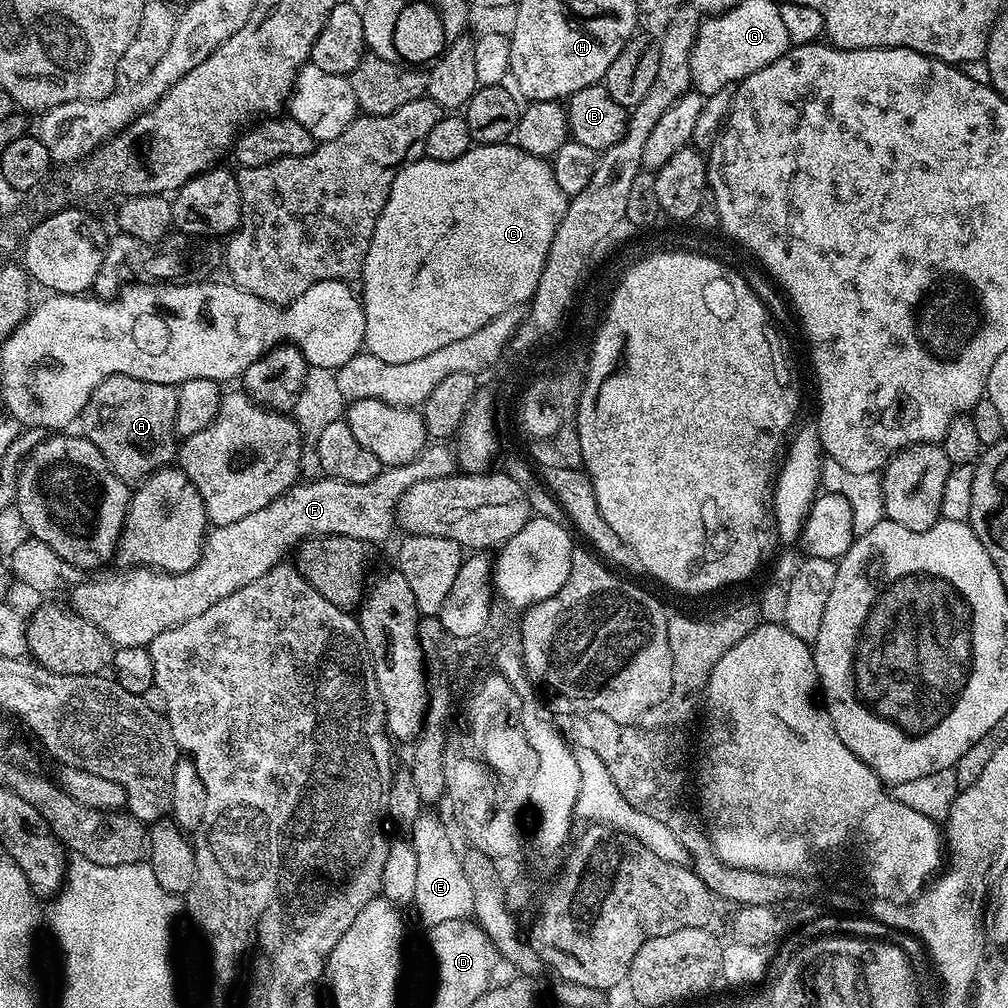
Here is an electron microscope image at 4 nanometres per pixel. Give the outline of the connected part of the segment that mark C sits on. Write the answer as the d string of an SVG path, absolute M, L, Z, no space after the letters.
M515 143L476 144L462 158L454 162L438 162L421 158L405 164L388 191L386 206L376 219L374 238L370 242L370 250L366 250L364 269L358 277L364 283L362 303L364 305L364 348L374 358L382 358L382 362L414 362L414 358L426 358L433 350L439 350L450 342L458 342L458 338L470 338L474 330L482 330L490 318L498 318L502 310L519 308L527 305L536 292L538 278L542 278L542 270L546 266L546 254L550 252L550 242L554 242L554 234L558 230L558 222L568 209L569 197L554 182L551 163L547 159L531 156Z

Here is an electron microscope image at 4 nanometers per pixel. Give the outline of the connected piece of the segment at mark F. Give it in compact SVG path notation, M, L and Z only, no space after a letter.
M436 442L431 446L425 447L424 451L419 452L414 459L405 464L399 464L393 468L385 467L378 474L378 478L374 478L374 482L342 482L341 480L334 480L331 478L319 478L320 480L308 480L303 482L297 482L288 489L284 495L278 497L274 502L270 502L266 506L262 506L262 510L254 510L254 514L246 514L246 518L238 518L238 522L230 522L229 524L217 524L209 531L208 535L204 538L204 549L200 551L200 557L196 565L190 570L185 572L162 572L159 570L153 570L151 568L141 568L139 566L129 567L127 570L120 570L124 572L116 572L113 576L100 576L97 580L88 580L88 578L81 579L80 583L75 588L71 589L70 597L72 596L72 602L70 602L70 608L76 612L86 622L92 623L105 635L105 638L115 646L117 649L128 648L128 647L140 647L152 643L154 638L158 638L158 634L162 634L166 630L170 630L174 626L178 626L182 622L190 622L190 618L198 618L198 614L206 614L206 610L210 610L210 606L214 606L222 598L226 598L238 590L242 586L246 586L250 582L254 582L258 578L262 578L262 574L266 574L275 564L281 563L285 559L284 552L291 553L293 549L299 545L300 541L309 536L349 536L350 538L358 538L359 540L368 541L369 545L376 546L379 540L384 540L388 535L391 534L392 528L397 527L396 522L396 507L398 502L402 498L402 494L406 494L406 490L410 490L410 486L414 486L414 482L422 482L423 480L429 480L430 478L442 478L443 476L451 476L457 471L458 465L456 463L456 457L453 449L443 448L443 443Z

